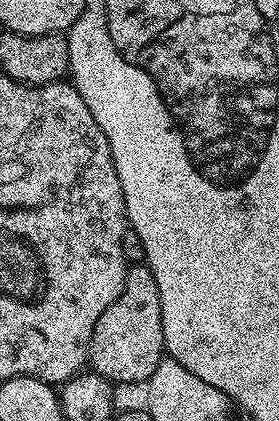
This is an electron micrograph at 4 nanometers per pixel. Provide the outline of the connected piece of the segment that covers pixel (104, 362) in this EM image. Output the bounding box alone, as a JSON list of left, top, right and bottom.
[88,263,166,385]

